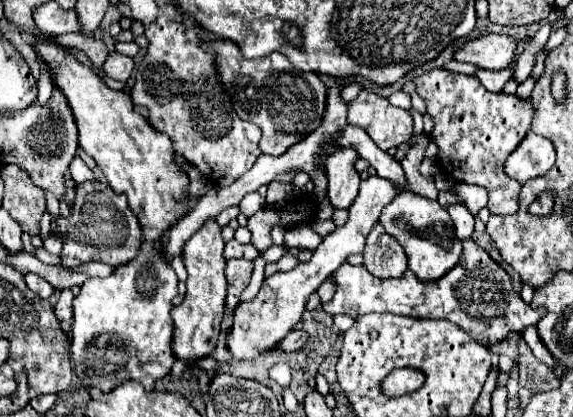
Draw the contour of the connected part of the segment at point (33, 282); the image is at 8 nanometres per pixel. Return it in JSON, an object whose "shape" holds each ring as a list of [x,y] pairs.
{"shape":[[[27,273],[27,287],[33,289],[41,299],[47,299],[53,291],[53,287],[39,275],[33,275],[33,273]]]}

